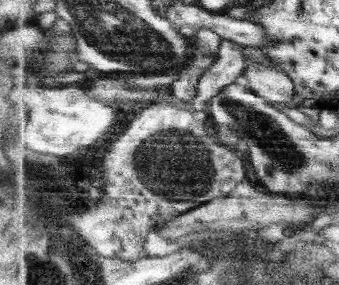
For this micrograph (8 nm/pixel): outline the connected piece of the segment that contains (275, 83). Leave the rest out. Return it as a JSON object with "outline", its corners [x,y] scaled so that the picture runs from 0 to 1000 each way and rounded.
{"outline":[[[732,218],[714,288],[796,358],[855,365],[873,344],[873,291],[844,249],[773,221]]]}

